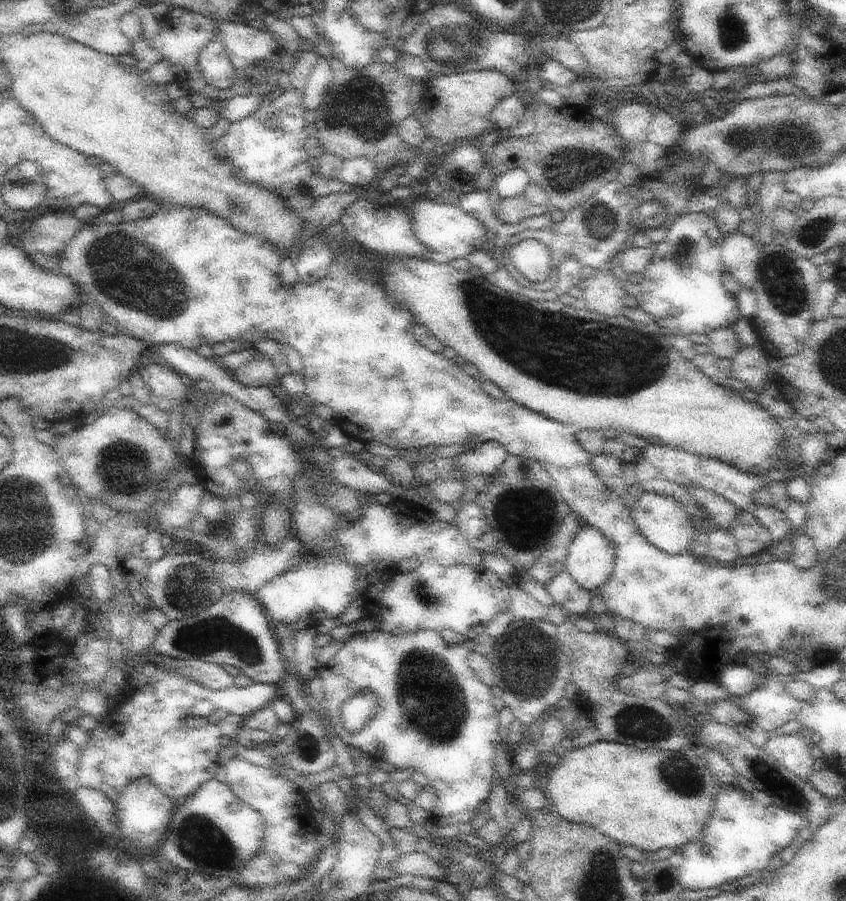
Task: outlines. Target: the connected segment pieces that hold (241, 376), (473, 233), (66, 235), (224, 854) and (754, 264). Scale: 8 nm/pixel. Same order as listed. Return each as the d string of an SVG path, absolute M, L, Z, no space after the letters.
M256 349L256 352L258 352L256 358L250 360L250 362L246 362L242 368L238 368L233 373L234 376L244 386L276 388L278 380L282 380L282 377L278 375L274 363L268 356L259 352L258 349Z
M422 198L418 202L409 204L408 210L412 214L414 222L414 234L422 240L434 253L446 254L450 260L468 258L473 251L480 250L488 230L482 220L478 220L474 214L466 212L462 206L434 202L433 199Z
M50 208L40 218L31 220L26 226L27 234L22 237L21 247L42 270L61 272L62 250L72 242L84 224L75 212L62 208Z
M213 779L200 786L178 810L172 814L170 830L166 832L159 855L186 872L206 874L216 880L232 884L238 870L258 854L266 840L266 822L250 804L246 804L224 784Z
M736 230L732 236L724 238L721 256L725 270L738 280L739 286L753 290L760 266L760 246Z

